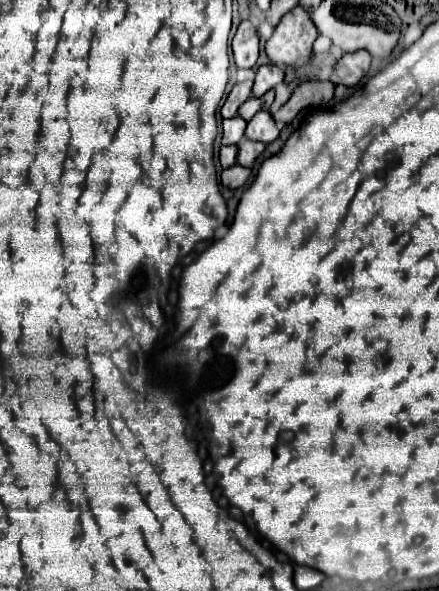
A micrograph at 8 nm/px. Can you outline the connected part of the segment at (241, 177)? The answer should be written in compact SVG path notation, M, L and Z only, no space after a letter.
M232 165L230 169L224 169L220 177L222 177L222 185L224 185L224 187L238 189L238 187L244 187L244 183L248 181L250 169L240 167L240 165Z

